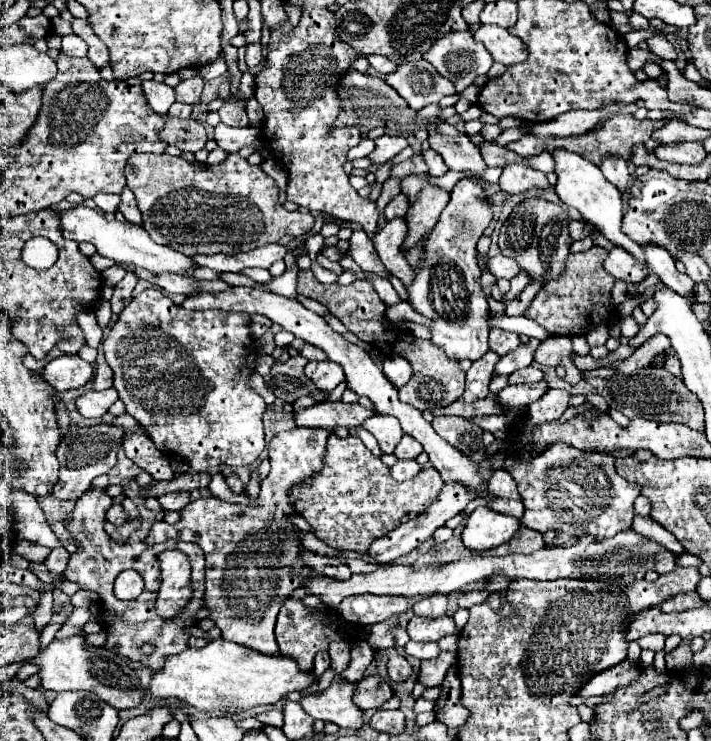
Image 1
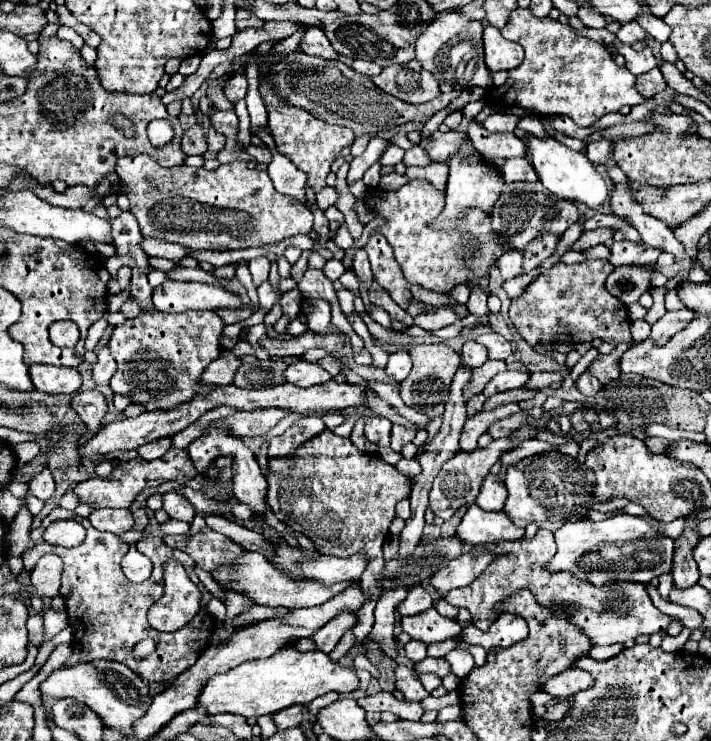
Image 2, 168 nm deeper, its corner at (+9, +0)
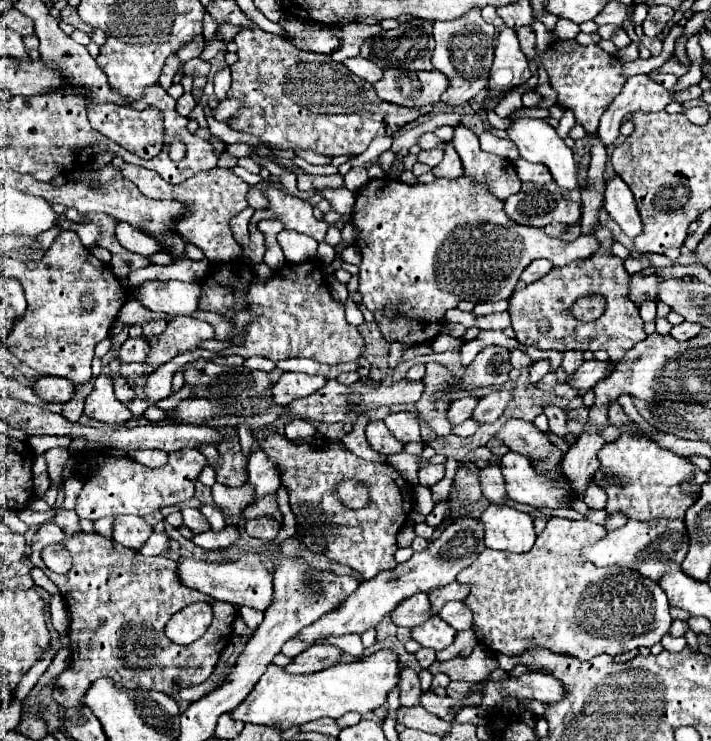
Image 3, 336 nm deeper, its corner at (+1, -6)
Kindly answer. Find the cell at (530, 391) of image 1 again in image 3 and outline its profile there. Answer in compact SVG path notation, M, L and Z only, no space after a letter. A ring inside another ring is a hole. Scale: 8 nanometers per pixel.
M590 360L590 362L584 362L574 374L570 374L566 378L566 384L572 386L572 388L576 388L578 392L586 392L596 382L600 382L602 378L606 378L606 374L608 374L608 362Z

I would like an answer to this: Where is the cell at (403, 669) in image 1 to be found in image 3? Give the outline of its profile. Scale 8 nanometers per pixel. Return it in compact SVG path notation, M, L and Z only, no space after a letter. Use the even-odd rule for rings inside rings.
M430 690L430 692L424 692L424 694L420 696L420 706L424 706L428 712L436 714L438 718L442 718L442 720L446 720L446 722L450 722L450 720L460 712L460 706L458 706L456 700L452 700L450 696L440 698L440 696L436 696L432 690Z

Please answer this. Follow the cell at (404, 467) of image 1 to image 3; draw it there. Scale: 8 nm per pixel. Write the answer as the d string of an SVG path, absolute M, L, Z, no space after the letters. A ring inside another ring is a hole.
M426 466L426 468L420 468L418 470L418 480L422 486L432 486L436 482L440 482L444 478L444 466Z

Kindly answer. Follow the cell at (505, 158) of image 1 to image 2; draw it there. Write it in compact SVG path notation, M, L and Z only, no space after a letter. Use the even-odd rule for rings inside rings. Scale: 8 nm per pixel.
M436 130L426 136L426 150L432 160L446 162L446 158L452 158L452 154L456 154L456 150L460 148L460 144L464 140L468 140L468 136L464 132L450 130L450 132L442 134L440 130Z

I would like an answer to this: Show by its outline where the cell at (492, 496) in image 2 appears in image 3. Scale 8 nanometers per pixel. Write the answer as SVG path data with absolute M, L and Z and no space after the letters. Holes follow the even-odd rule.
M490 464L488 468L480 470L480 486L482 486L484 498L488 498L490 504L494 504L494 506L506 504L506 484L504 484L504 476L496 464Z

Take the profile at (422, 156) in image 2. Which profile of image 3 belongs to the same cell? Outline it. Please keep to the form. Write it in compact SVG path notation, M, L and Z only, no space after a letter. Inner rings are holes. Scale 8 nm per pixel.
M442 144L442 148L436 148L436 150L430 150L430 152L424 152L422 150L418 154L418 162L428 164L428 166L436 166L442 160L442 154L444 154L444 144Z

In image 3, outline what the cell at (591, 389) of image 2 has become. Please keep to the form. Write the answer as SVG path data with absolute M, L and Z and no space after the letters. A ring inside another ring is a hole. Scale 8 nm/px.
M612 402L608 406L608 420L610 420L610 424L626 424L630 418L624 414L624 410L622 410L620 404Z

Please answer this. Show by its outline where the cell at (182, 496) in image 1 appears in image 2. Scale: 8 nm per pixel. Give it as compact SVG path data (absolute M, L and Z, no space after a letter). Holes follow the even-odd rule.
M178 492L164 494L164 510L170 514L170 518L184 520L184 522L192 522L196 516L194 506Z

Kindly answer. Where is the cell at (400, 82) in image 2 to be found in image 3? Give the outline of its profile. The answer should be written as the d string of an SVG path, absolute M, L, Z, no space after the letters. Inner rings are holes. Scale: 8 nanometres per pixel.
M388 68L384 70L384 78L374 84L374 90L382 100L408 108L440 102L440 96L446 88L448 78L438 70L410 72Z

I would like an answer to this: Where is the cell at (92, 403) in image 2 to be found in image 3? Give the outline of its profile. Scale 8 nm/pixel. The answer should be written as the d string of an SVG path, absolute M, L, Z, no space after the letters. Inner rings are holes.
M108 376L96 378L92 392L84 402L84 414L104 424L122 424L132 418L130 410L120 400L116 400L114 386Z

